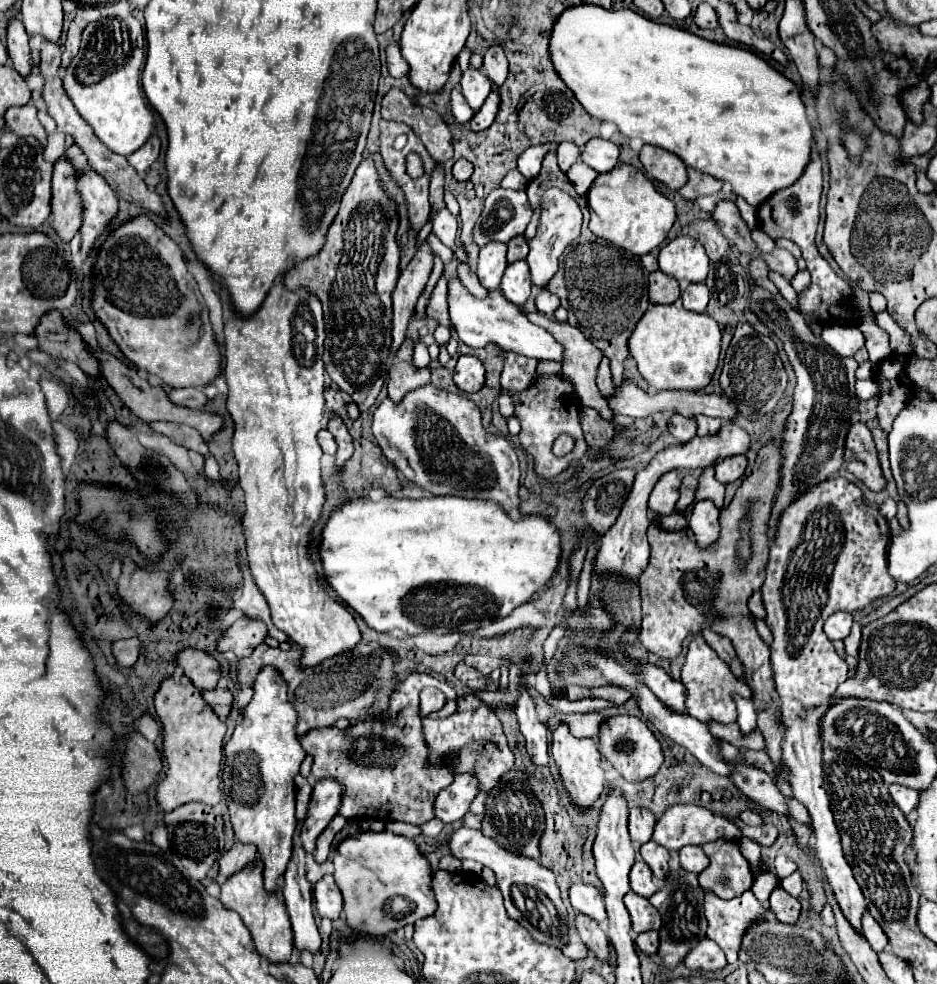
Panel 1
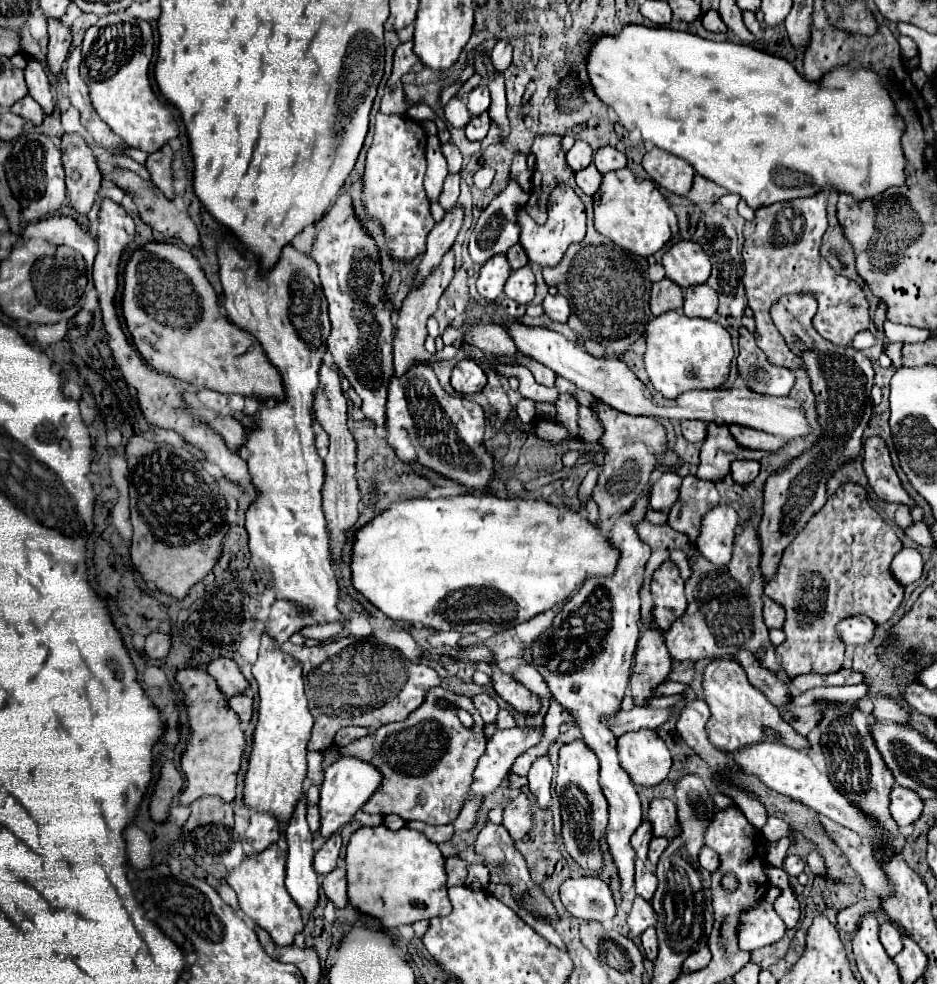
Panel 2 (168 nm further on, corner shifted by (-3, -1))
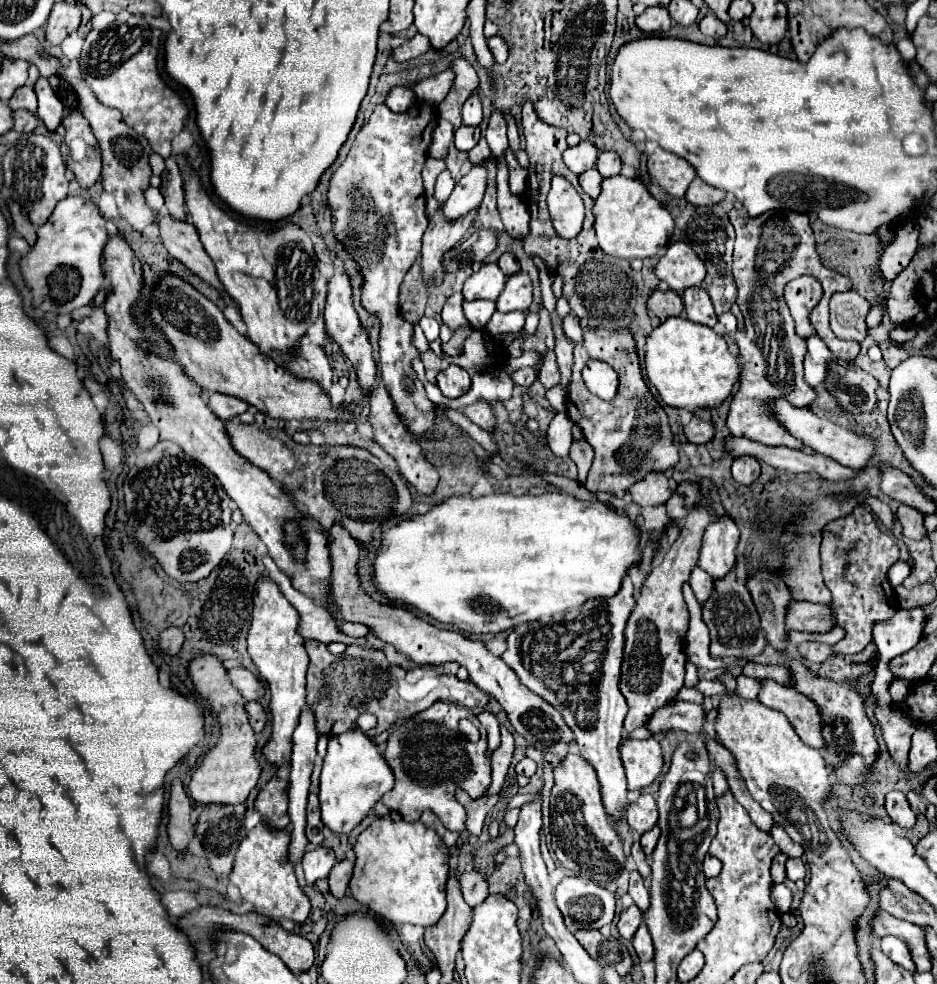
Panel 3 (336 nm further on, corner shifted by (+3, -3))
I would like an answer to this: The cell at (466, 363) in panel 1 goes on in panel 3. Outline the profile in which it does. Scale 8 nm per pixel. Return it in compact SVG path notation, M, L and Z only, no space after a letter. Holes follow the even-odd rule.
M450 364L448 368L444 368L438 374L438 388L446 398L462 396L462 394L466 394L470 390L470 386L472 386L470 374L460 366Z

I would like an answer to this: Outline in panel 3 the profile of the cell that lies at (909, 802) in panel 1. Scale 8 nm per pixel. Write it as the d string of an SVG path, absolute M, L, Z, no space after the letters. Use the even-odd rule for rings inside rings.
M890 792L886 796L886 812L892 818L892 822L898 824L900 828L910 830L916 824L916 814L908 804L904 792Z

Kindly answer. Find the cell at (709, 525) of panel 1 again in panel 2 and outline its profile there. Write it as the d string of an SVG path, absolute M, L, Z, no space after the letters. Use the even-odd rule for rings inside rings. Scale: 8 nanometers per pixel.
M720 504L702 520L702 534L698 536L700 554L714 566L726 566L732 558L732 544L736 536L738 514L732 506Z

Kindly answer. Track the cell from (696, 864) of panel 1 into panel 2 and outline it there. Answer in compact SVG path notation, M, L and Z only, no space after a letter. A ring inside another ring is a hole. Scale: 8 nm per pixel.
M706 846L706 848L702 848L700 864L702 864L702 868L714 872L714 870L718 870L718 866L720 866L720 858L718 858L718 854L716 854L714 850L710 850L710 848Z

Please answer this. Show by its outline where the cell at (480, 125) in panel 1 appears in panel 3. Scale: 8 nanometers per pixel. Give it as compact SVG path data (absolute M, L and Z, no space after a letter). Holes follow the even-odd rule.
M460 126L458 130L456 130L456 136L454 136L454 144L456 144L456 148L458 150L472 150L476 144L478 144L478 140L480 140L480 128L478 126Z

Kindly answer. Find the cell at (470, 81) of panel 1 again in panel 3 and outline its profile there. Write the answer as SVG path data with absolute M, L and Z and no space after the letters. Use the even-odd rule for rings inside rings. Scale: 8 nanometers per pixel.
M476 92L462 106L462 122L466 126L478 126L482 122L482 102Z

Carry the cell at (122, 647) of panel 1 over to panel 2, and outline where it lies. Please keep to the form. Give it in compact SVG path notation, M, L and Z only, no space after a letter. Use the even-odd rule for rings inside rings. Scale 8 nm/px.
M152 632L146 638L146 654L150 658L166 658L170 652L170 634L162 634L162 632Z

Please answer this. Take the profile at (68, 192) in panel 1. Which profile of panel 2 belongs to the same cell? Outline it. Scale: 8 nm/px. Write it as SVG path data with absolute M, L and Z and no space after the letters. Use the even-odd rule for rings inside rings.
M64 134L60 150L66 170L68 200L78 214L88 214L102 180L92 148L80 134Z

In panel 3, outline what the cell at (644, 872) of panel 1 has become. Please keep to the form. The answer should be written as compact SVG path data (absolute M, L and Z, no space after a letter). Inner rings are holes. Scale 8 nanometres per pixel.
M636 870L630 874L628 894L632 896L634 904L636 904L640 910L646 910L646 908L648 908L648 904L650 904L650 894L648 894L648 888L644 886L644 878L642 878Z

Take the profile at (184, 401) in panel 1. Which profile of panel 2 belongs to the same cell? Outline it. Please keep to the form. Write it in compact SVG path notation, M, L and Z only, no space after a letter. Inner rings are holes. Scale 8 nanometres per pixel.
M200 390L198 392L198 400L206 406L206 408L210 408L210 410L216 410L216 412L220 412L220 410L224 410L226 406L228 406L228 396L226 394L218 394L218 392L214 392L214 390Z

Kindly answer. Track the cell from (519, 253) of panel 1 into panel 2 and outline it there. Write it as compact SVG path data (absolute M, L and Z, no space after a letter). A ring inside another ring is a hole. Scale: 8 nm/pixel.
M520 244L512 246L512 248L506 252L506 256L508 256L508 262L510 262L512 270L518 270L518 268L522 268L522 266L528 264L528 256L526 256L526 252L524 252L524 248L522 248Z

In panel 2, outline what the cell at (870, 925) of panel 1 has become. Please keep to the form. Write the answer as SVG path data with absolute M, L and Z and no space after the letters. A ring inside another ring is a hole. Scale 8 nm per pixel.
M892 924L880 926L880 942L890 958L894 958L902 950L902 936L898 936L898 930Z

